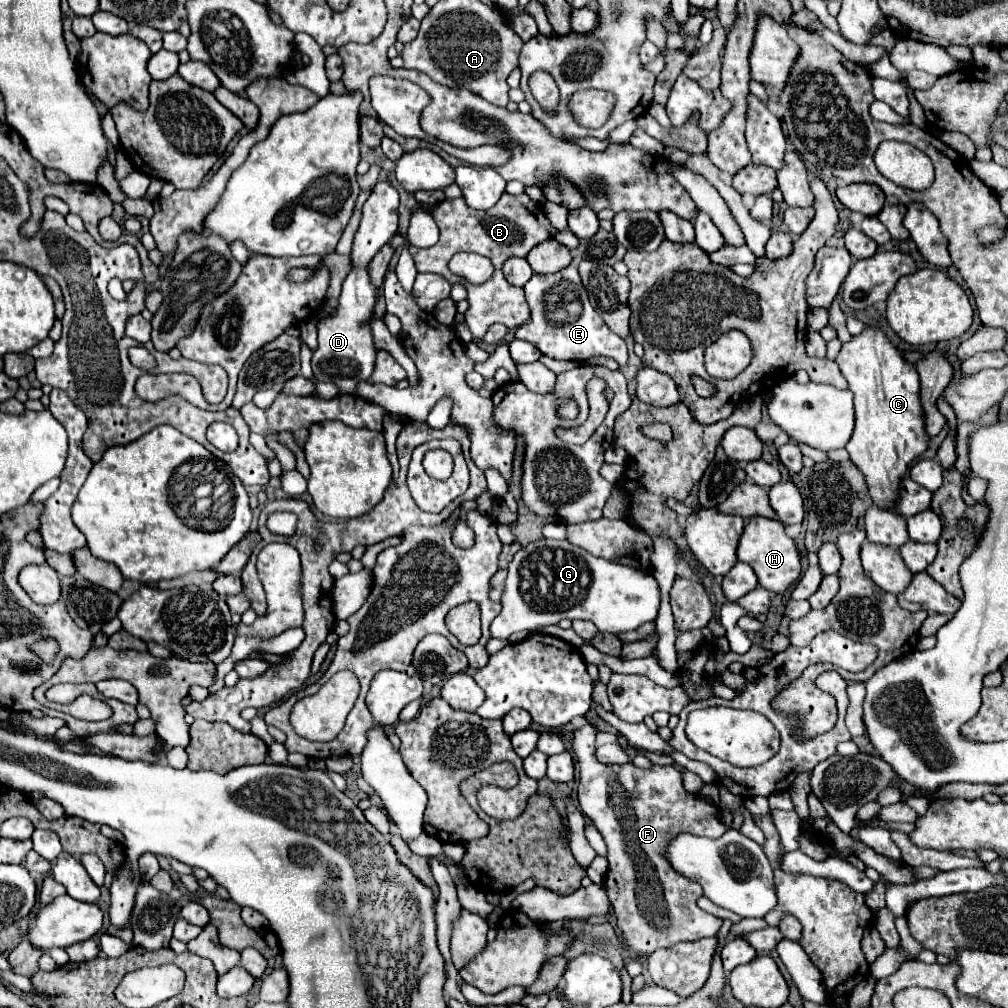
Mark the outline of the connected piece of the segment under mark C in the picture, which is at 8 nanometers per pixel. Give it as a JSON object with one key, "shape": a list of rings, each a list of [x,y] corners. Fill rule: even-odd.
{"shape":[[[868,326],[850,342],[844,342],[836,356],[836,364],[856,404],[856,428],[846,450],[850,460],[864,474],[874,506],[894,512],[902,478],[930,442],[924,430],[918,372],[914,364],[904,360],[902,352],[886,338],[880,326]]]}

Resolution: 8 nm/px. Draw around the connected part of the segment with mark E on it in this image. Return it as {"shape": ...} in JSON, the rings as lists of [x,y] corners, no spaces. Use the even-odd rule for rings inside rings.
{"shape":[[[568,266],[562,272],[542,276],[534,274],[530,282],[524,286],[526,300],[530,304],[532,316],[526,324],[522,324],[516,330],[518,340],[532,342],[540,352],[554,360],[572,360],[572,362],[584,362],[592,356],[610,356],[614,358],[620,366],[628,362],[628,350],[626,342],[614,334],[602,316],[590,306],[586,288],[580,282],[576,266]],[[550,306],[552,306],[552,316],[558,316],[558,322],[550,320]]]}

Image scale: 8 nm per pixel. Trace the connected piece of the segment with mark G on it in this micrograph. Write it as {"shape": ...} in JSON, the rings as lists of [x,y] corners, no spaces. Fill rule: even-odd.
{"shape":[[[540,538],[520,548],[508,564],[508,578],[502,592],[502,612],[492,622],[494,638],[508,638],[514,632],[536,632],[560,620],[592,620],[600,632],[628,632],[656,620],[660,590],[652,574],[638,572],[604,558],[596,558],[568,540]]]}

